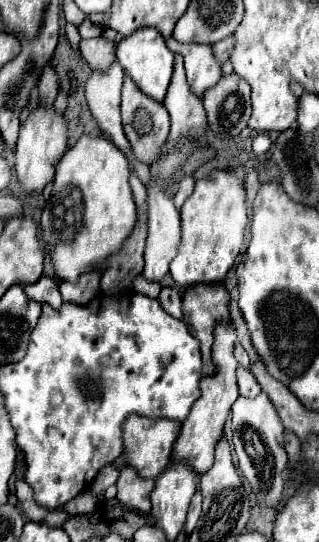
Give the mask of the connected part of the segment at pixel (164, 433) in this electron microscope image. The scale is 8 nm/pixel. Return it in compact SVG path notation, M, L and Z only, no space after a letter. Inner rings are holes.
M129 415L123 421L123 457L125 463L135 467L137 473L141 477L159 477L165 467L169 465L169 455L173 451L173 443L177 439L181 431L181 423L175 419L167 419L167 417L159 417L159 419L151 419L151 417L143 417L143 415Z

